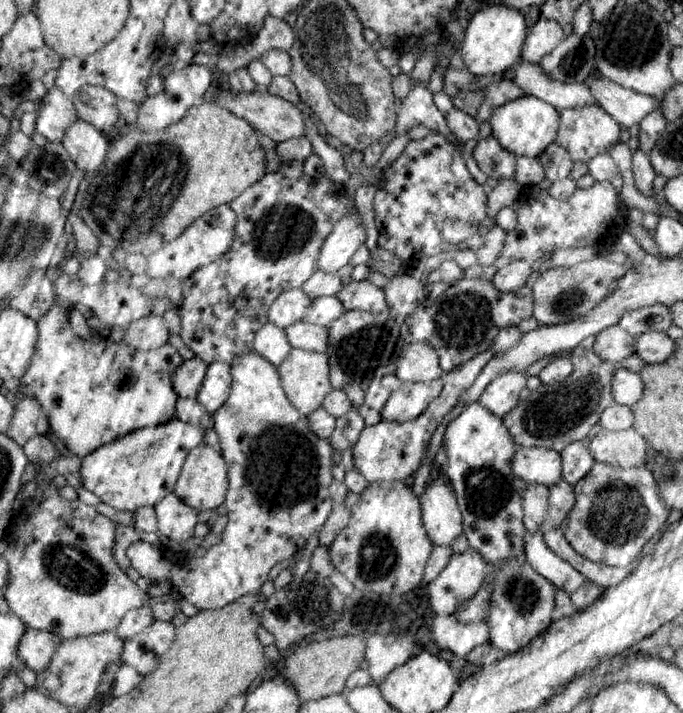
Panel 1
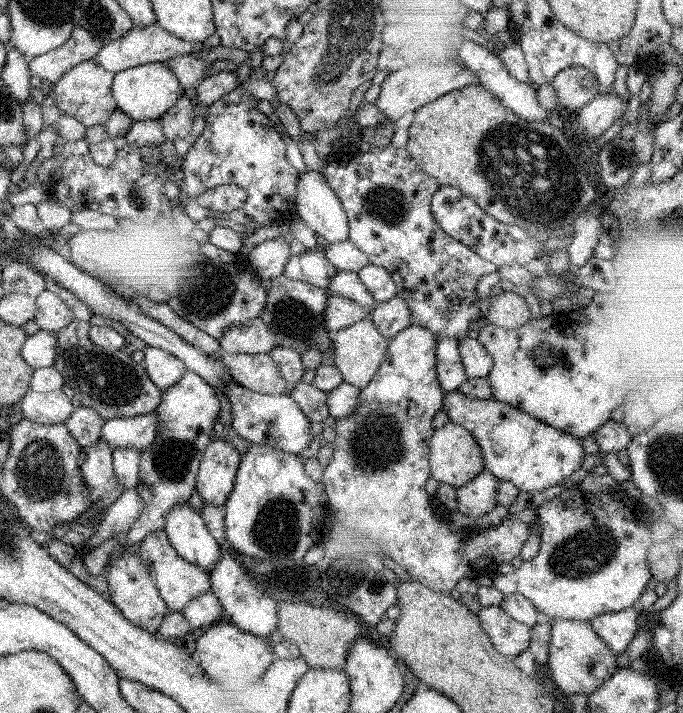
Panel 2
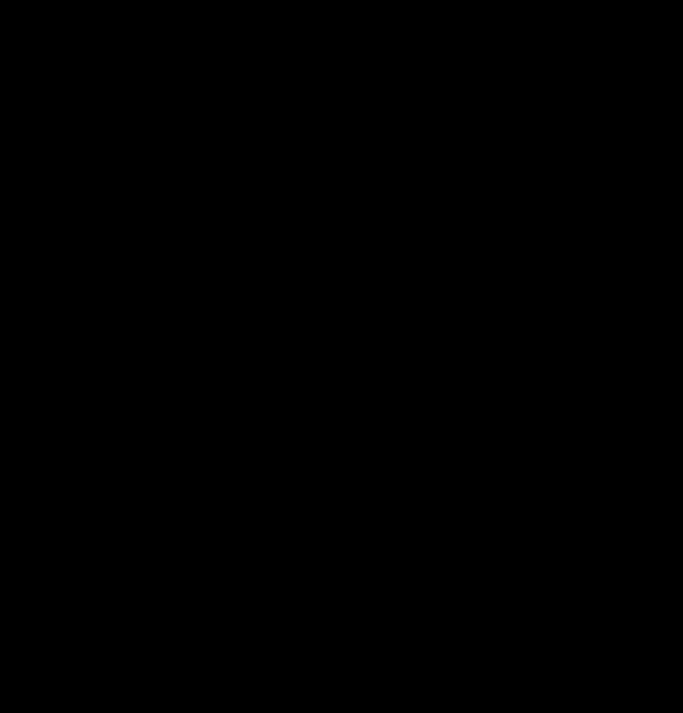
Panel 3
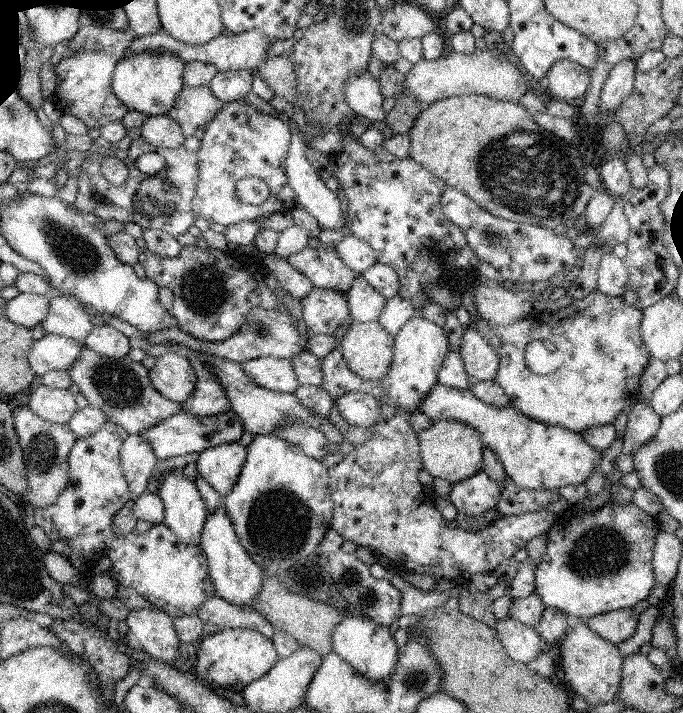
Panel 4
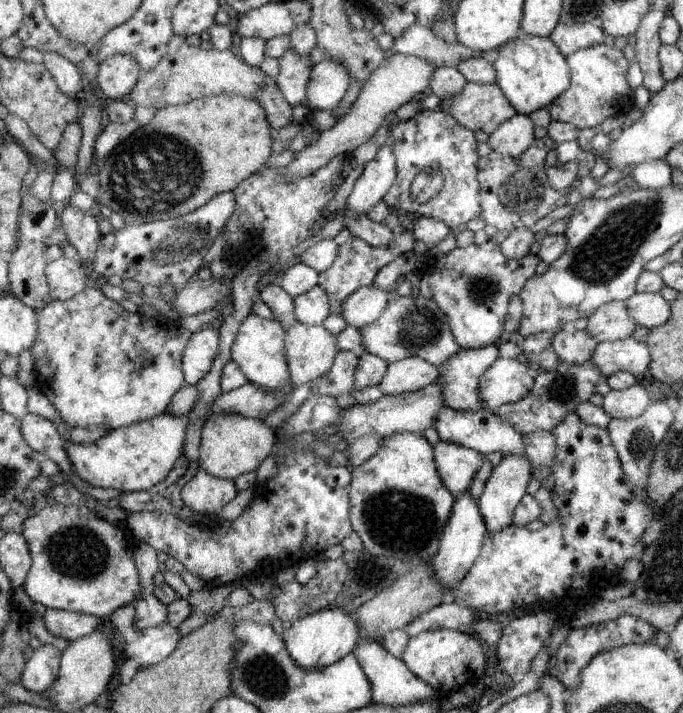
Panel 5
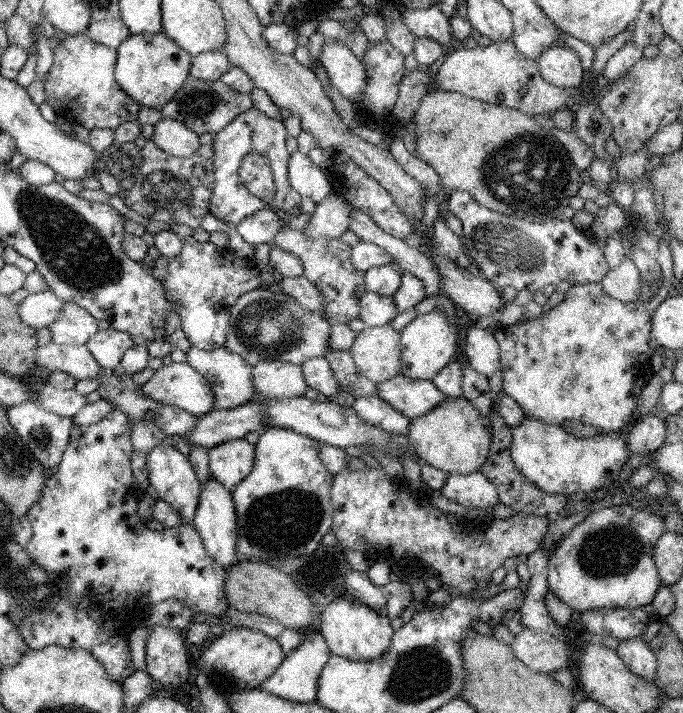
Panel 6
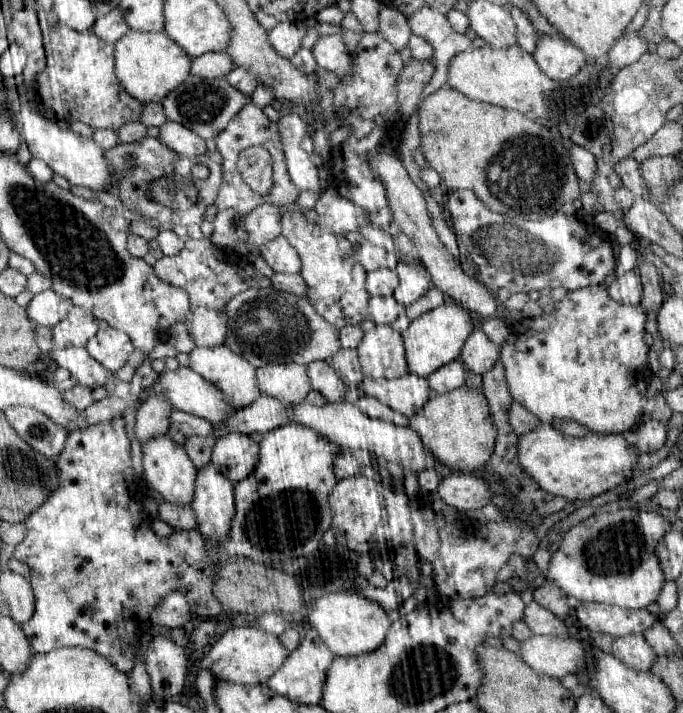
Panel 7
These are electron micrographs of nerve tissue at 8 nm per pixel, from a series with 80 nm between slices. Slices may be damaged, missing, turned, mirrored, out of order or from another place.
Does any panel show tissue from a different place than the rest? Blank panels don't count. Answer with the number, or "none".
none

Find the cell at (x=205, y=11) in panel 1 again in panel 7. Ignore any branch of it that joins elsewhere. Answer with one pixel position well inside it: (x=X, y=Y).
(x=492, y=23)

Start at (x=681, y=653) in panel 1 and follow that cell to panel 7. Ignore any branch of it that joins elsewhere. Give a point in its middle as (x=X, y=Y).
(x=6, y=642)

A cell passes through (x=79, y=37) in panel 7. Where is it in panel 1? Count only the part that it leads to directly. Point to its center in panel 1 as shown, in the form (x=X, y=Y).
(x=585, y=132)

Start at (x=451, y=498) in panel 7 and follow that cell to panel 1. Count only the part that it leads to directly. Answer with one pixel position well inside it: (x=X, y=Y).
(x=176, y=521)

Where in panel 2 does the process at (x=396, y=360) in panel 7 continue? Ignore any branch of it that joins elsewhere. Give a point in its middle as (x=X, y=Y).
(x=359, y=351)

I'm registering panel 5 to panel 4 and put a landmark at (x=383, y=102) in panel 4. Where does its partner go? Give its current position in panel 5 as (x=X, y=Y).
(x=299, y=102)

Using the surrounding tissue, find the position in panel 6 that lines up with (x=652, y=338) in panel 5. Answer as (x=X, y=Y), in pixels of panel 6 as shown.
(x=30, y=338)

